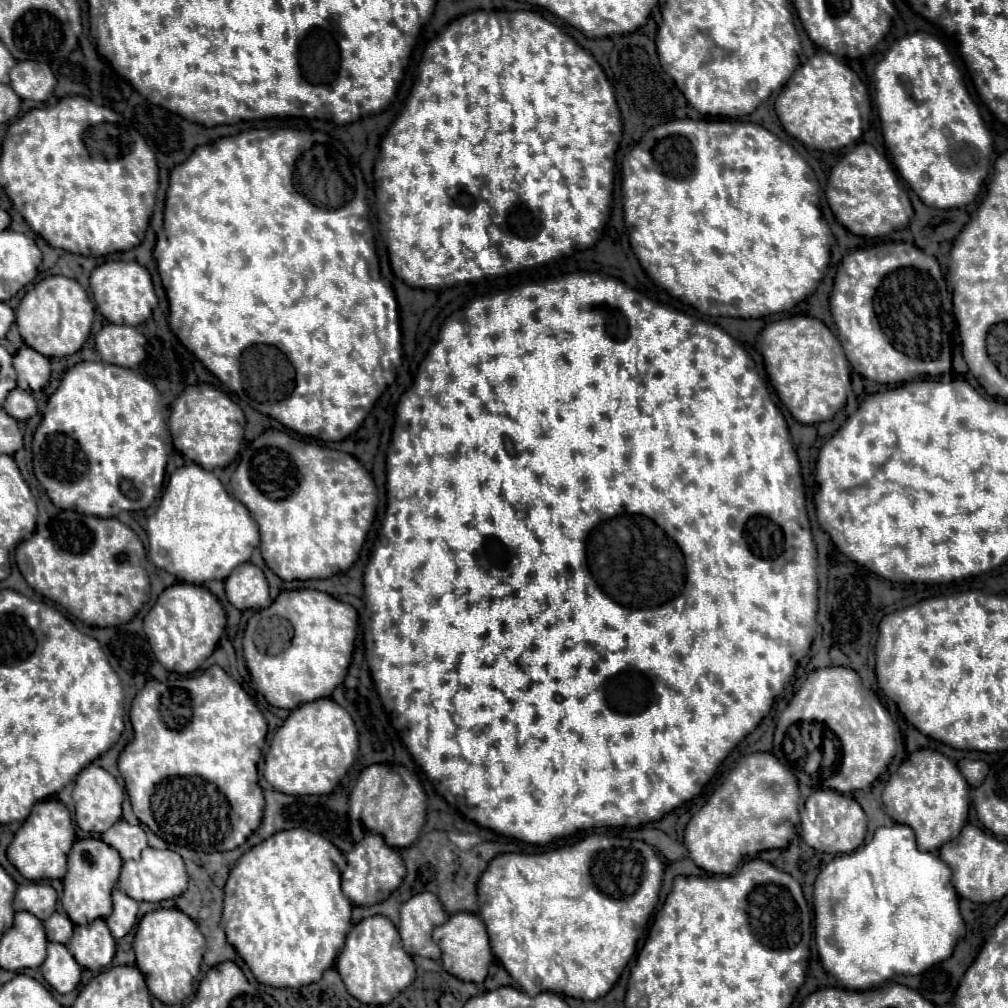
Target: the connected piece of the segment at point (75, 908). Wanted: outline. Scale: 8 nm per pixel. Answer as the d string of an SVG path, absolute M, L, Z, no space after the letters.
M87 838L77 840L69 852L69 870L63 878L63 908L73 920L73 924L89 924L97 918L107 918L109 912L113 912L111 904L111 892L117 884L119 872L121 872L121 856L103 840Z

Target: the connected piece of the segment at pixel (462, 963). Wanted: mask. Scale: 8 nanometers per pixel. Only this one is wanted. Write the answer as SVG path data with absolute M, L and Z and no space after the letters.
M459 912L453 914L445 924L433 930L433 940L441 948L441 962L443 968L459 980L481 984L487 978L489 964L493 962L493 952L489 946L489 936L485 932L485 924L477 914Z

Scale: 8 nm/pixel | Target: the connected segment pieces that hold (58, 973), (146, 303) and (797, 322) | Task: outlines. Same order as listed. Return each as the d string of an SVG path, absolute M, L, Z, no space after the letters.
M49 944L47 958L41 964L41 974L53 990L59 994L69 994L75 990L81 978L81 966L73 960L71 952L63 944Z
M109 260L99 264L89 278L93 300L99 308L99 312L113 324L129 324L139 326L147 318L151 318L153 308L157 306L157 296L153 292L151 276L149 272L137 264L137 262L125 262L125 260Z
M793 316L783 322L771 322L763 328L759 344L769 382L797 422L819 424L831 420L845 406L849 384L845 378L839 378L843 354L839 362L839 340L821 320Z

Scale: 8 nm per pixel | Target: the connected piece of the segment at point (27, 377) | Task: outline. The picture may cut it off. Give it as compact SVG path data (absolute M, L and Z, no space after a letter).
M23 346L13 356L13 366L17 372L17 386L23 390L37 392L49 384L49 376L51 376L49 358L41 356L37 350Z

